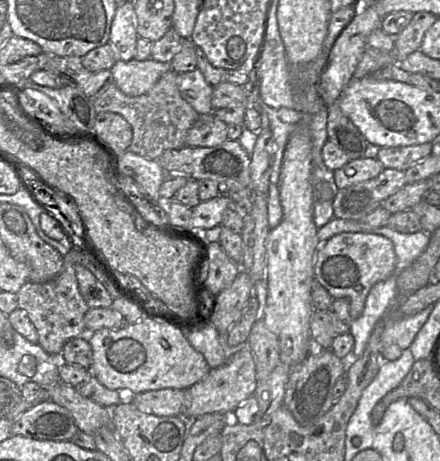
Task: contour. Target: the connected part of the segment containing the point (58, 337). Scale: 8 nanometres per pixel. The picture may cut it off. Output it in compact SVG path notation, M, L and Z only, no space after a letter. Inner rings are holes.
M65 260L61 273L51 281L25 283L17 293L22 309L38 332L38 344L50 355L59 356L69 340L85 334L84 316L90 308L79 291L75 264Z

